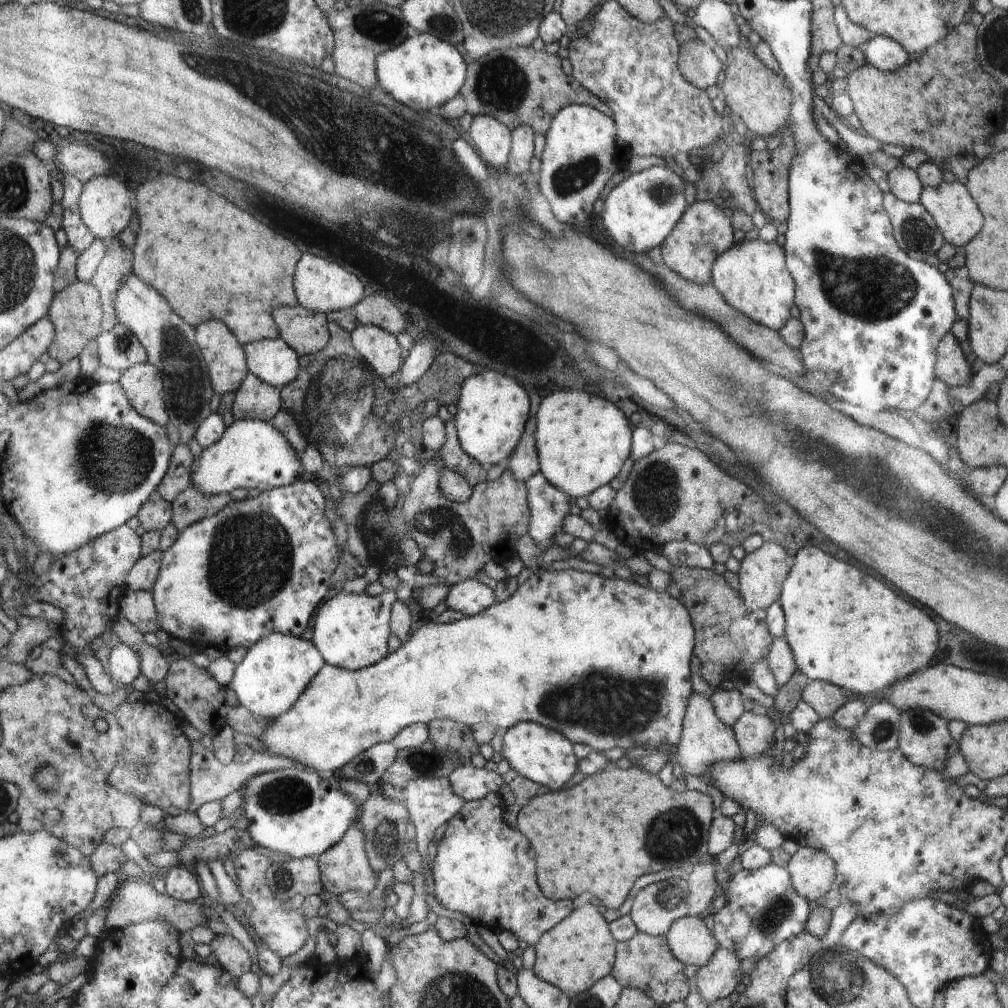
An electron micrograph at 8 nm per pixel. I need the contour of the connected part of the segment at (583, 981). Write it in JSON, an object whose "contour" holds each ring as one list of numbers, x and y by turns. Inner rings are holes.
{"contour":[[592,900,576,908,562,923,556,924,542,936,536,947,534,973,544,982,555,985,569,998,590,990,606,974,612,972,614,964,614,939,608,922,592,906]]}

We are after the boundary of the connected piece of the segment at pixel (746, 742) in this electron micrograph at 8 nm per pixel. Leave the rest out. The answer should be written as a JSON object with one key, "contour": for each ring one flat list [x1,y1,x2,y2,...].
{"contour":[[744,711,743,716,736,720,733,729,738,738,740,748,749,757,754,754,762,754,770,742,774,740,774,722,766,715,752,714,752,711]]}

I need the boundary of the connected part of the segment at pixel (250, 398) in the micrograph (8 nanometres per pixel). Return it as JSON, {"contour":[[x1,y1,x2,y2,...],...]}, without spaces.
{"contour":[[248,374,237,392,234,412,238,420,253,418,270,423,280,412,280,394,276,387]]}

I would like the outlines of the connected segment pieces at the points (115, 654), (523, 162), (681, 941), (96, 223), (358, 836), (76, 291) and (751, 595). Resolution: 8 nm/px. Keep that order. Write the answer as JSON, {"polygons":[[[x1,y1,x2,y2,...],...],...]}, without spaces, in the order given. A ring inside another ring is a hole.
{"polygons":[[[126,641,111,650,109,669,115,682,122,686,132,686,136,678,143,674,138,652]],[[523,125,511,130,511,154,508,156,506,168,512,174,524,174,530,168,532,152,534,152,534,132,533,128]],[[700,915,676,919,665,938,672,954,684,966,702,967,711,962,712,954,716,952,716,942]],[[108,175,94,177,85,184,85,189,81,196,82,216,86,226,91,228,97,239,111,243,130,228,132,218,136,213,134,212,132,198,130,198,130,189,122,180]],[[353,823,338,844,316,858,320,868,320,882,324,890,329,893,341,895,345,892,356,891,369,895,376,886,379,874,374,872,368,863,368,856,364,851,364,835,359,824]],[[78,282,70,284,64,292,56,295,55,302,49,315,55,321,57,328,56,340,49,350,51,358,62,365,78,358,92,340,96,340,104,332,103,297,100,289,92,282]],[[764,541,756,552,747,554,741,560,739,593,752,612,760,608,766,610,778,602,782,582,789,575,786,553,783,545]]]}

